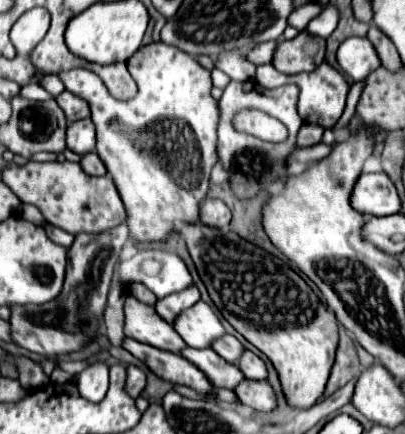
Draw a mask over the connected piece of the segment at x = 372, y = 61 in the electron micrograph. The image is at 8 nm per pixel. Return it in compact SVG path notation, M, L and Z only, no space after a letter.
M347 38L337 50L337 62L353 82L365 80L373 70L379 68L377 52L367 38Z

